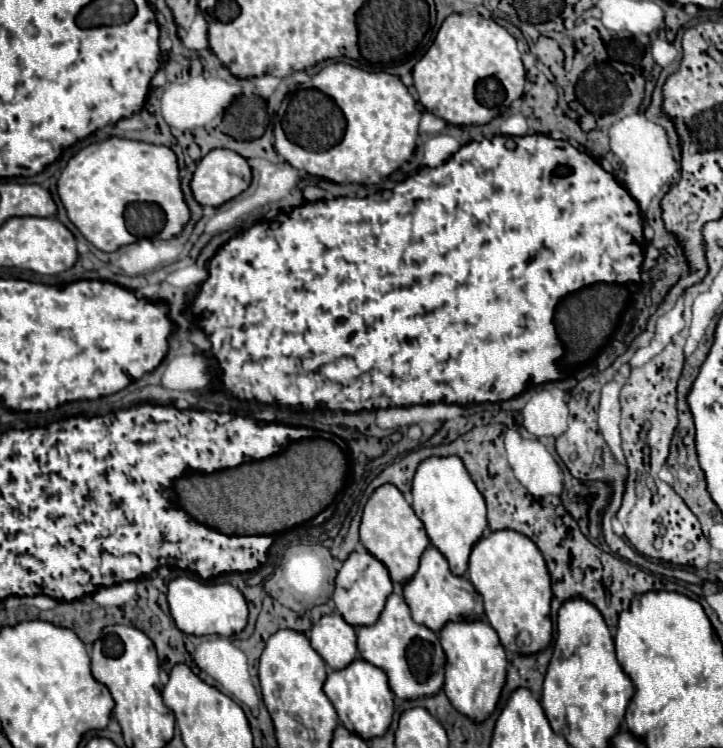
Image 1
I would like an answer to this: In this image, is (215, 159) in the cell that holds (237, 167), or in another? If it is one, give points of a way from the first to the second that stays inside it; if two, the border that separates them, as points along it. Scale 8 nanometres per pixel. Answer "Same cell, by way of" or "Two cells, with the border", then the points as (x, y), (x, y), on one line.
Same cell, by way of (228, 157)

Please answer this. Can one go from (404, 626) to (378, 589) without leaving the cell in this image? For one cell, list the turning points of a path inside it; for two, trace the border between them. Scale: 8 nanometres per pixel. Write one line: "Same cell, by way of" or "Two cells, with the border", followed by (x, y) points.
Two cells, with the border (355, 629), (375, 624), (375, 621), (378, 621), (386, 605), (388, 596), (396, 590)

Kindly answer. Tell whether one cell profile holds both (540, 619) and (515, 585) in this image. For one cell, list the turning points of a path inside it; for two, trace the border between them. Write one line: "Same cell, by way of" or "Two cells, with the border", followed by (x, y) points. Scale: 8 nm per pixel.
Same cell, by way of (533, 615)

